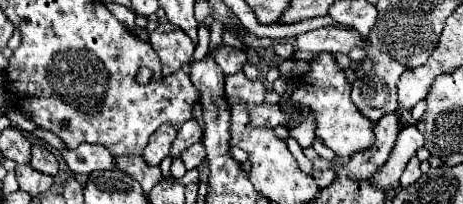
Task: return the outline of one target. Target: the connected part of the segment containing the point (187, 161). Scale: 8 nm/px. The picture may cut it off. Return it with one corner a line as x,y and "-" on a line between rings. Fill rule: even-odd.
197,142
197,144
189,146
189,148
187,148
179,158
183,160
183,164
185,164
185,168
187,168
187,170
193,170
193,168
197,168
197,166
207,158
207,154
205,154
203,144
201,144
201,142

